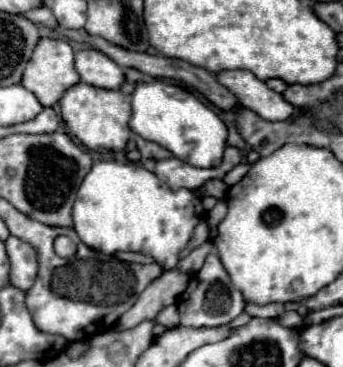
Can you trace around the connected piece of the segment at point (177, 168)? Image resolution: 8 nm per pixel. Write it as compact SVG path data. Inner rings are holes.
M227 147L225 155L223 155L223 163L219 167L201 169L201 167L193 167L189 163L183 163L181 159L171 157L171 159L165 159L165 161L157 161L155 175L173 191L177 191L177 189L197 191L211 179L223 179L239 163L241 163L239 149Z

